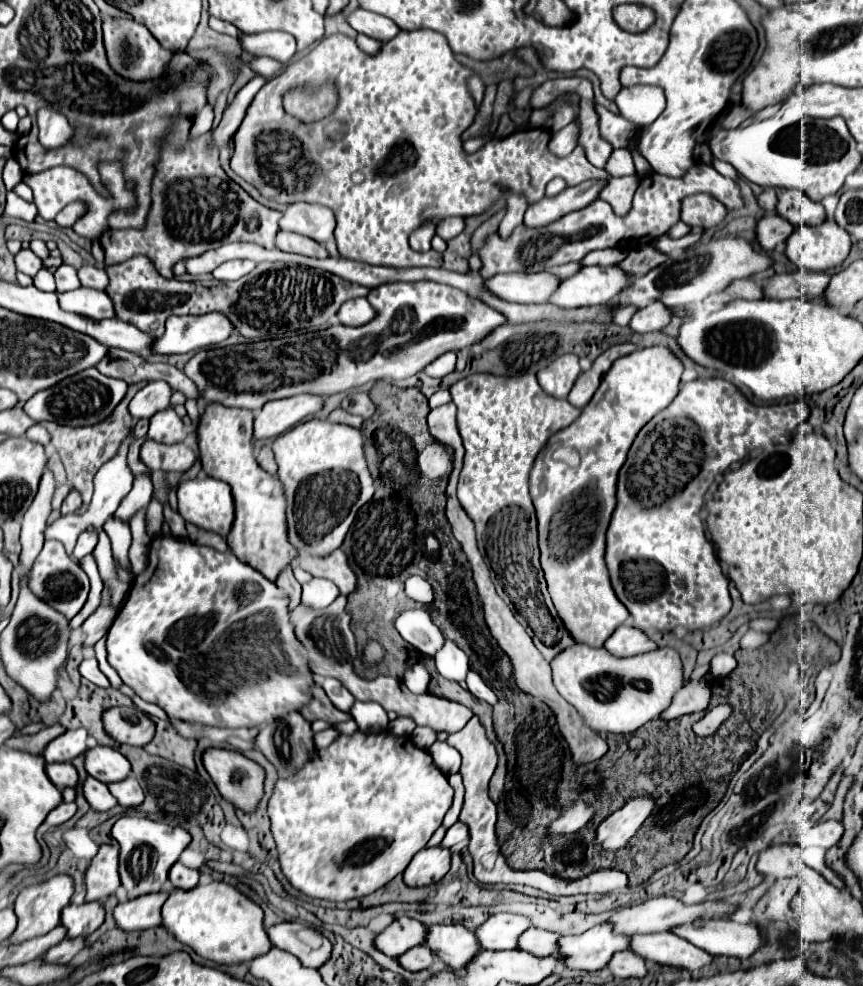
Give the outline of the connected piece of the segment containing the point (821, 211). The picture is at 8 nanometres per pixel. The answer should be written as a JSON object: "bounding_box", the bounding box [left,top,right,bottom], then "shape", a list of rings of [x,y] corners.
{"bounding_box":[777,190,827,226],"shape":[[[783,190],[779,194],[777,214],[795,226],[819,226],[825,222],[827,212],[819,202],[813,202],[799,190]]]}

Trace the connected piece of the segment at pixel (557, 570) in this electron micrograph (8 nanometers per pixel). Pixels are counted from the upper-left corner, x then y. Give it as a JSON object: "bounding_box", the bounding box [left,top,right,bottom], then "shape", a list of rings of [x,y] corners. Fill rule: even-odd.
{"bounding_box":[529,346,683,646],"shape":[[[651,346],[635,350],[619,358],[613,368],[603,376],[599,390],[591,398],[591,404],[583,408],[581,416],[565,430],[559,430],[549,438],[549,444],[539,452],[531,476],[529,490],[539,522],[539,548],[541,548],[541,566],[549,586],[551,600],[565,622],[567,630],[575,636],[577,642],[589,646],[603,646],[605,640],[621,626],[629,612],[619,602],[611,588],[609,570],[605,564],[605,532],[615,508],[615,484],[621,464],[627,458],[627,452],[639,434],[639,430],[661,410],[665,410],[679,392],[679,378],[683,374],[683,364],[671,354],[665,346]]]}

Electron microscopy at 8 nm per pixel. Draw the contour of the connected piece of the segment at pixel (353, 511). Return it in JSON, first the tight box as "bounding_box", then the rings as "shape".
{"bounding_box":[273,420,373,556],"shape":[[[307,420],[281,434],[273,442],[273,452],[277,460],[277,476],[287,492],[287,524],[289,540],[299,548],[299,554],[327,556],[339,548],[363,504],[373,498],[373,478],[367,470],[367,460],[363,452],[363,434],[345,424],[333,424],[327,420]]]}

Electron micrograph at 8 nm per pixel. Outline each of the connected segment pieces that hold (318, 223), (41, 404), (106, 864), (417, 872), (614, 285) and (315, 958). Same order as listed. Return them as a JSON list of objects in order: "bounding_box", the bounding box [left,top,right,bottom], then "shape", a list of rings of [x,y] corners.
[{"bounding_box":[279,202,335,244],"shape":[[[295,202],[285,210],[283,218],[279,220],[279,226],[281,230],[303,234],[319,244],[325,244],[327,240],[333,238],[335,216],[325,206]]]},{"bounding_box":[25,368,127,426],"shape":[[[87,368],[73,376],[73,392],[77,396],[67,396],[67,380],[61,380],[57,386],[37,392],[25,404],[25,412],[33,420],[83,420],[83,426],[93,426],[113,414],[117,404],[127,394],[127,384],[123,380],[111,380],[103,376],[97,368]]]},{"bounding_box":[85,844,121,902],"shape":[[[105,844],[91,860],[85,874],[87,902],[103,902],[111,894],[115,894],[117,888],[121,886],[121,878],[117,872],[117,856],[119,856],[119,848],[115,844]]]},{"bounding_box":[403,846,451,886],"shape":[[[443,846],[423,848],[419,850],[407,870],[403,872],[403,880],[407,886],[427,886],[439,882],[451,866],[451,852]]]},{"bounding_box":[549,266,629,308],"shape":[[[589,266],[581,268],[571,278],[563,280],[551,294],[549,304],[559,308],[583,308],[583,306],[605,306],[629,284],[627,276],[615,266]]]},{"bounding_box":[267,922,331,968],"shape":[[[281,922],[267,930],[275,948],[281,948],[301,960],[303,966],[319,968],[331,954],[331,942],[319,932],[299,922]]]}]

